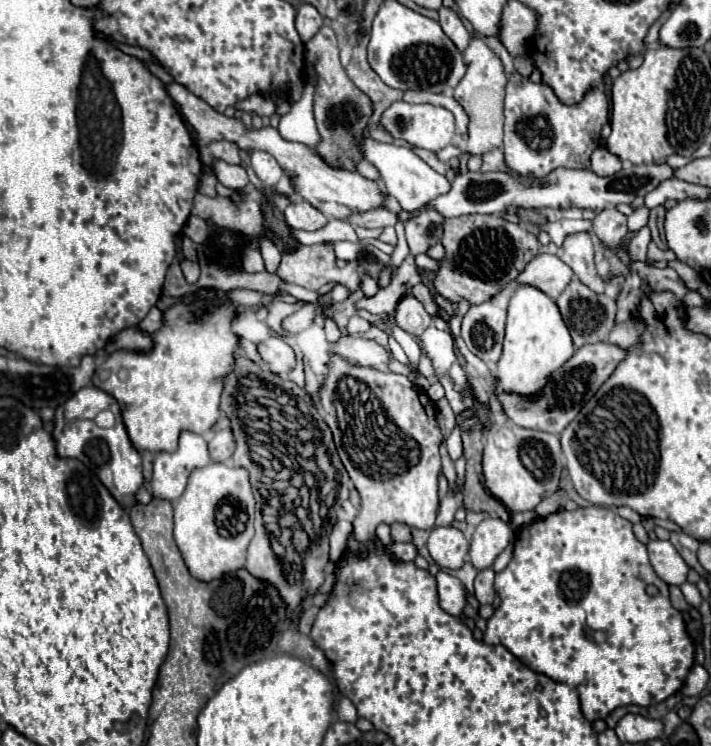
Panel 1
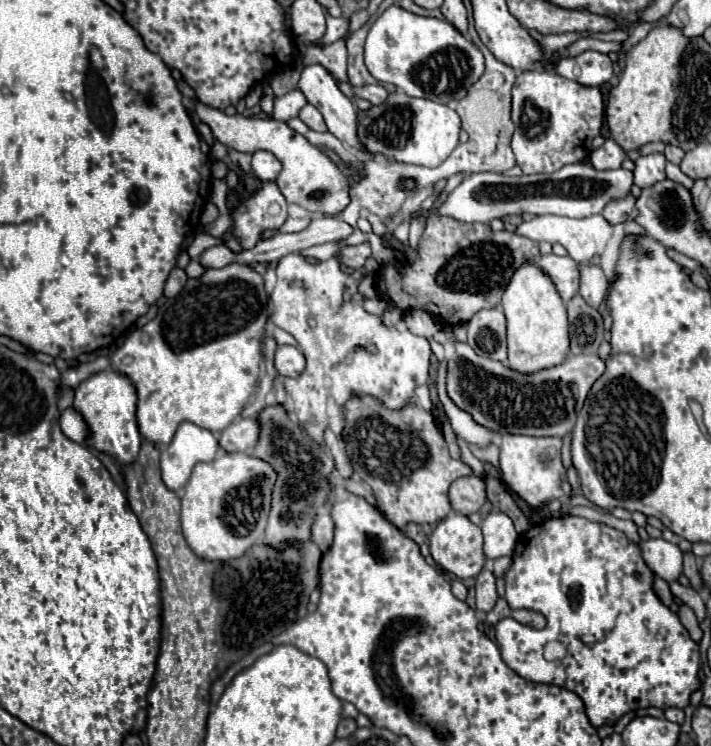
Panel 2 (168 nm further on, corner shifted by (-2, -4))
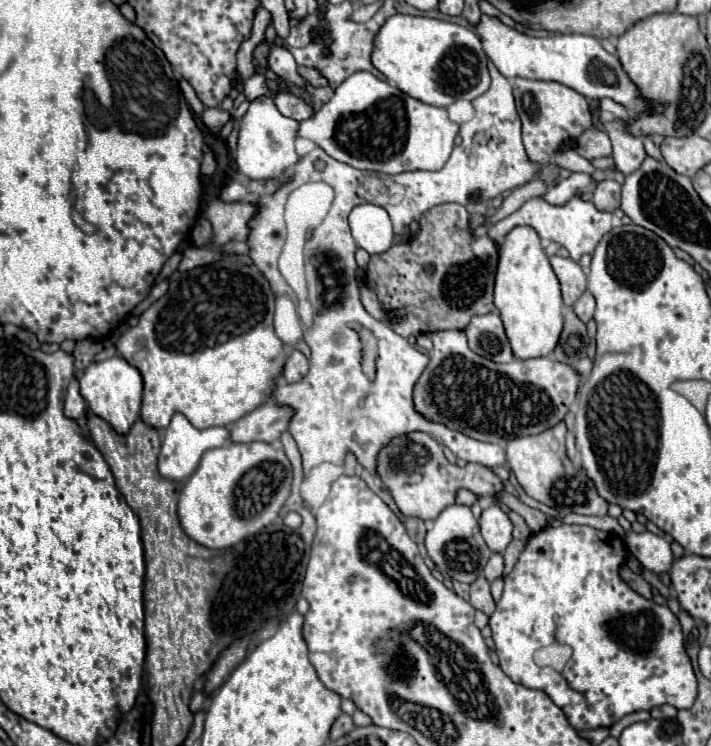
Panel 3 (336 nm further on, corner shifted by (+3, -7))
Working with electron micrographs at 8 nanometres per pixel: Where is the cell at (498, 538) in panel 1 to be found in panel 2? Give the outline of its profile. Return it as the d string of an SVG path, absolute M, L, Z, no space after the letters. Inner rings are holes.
M492 509L482 521L482 533L484 533L484 555L488 559L514 555L518 533L514 529L512 519L506 513Z

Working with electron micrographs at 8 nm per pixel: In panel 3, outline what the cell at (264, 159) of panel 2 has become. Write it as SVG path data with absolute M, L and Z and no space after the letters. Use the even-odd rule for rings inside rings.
M257 98L255 102L251 102L239 128L239 144L237 144L239 172L251 180L281 176L287 168L291 168L297 162L297 154L293 146L297 136L297 126L299 122L285 118L277 112L271 98Z

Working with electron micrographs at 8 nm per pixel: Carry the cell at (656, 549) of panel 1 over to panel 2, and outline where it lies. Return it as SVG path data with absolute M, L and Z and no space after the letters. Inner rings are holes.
M648 539L640 541L642 557L654 575L664 581L676 581L682 573L682 551L678 545L668 543L664 539Z

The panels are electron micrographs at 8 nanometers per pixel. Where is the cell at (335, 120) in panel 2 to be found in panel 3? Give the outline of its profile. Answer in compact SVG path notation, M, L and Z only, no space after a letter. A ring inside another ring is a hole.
M273 46L273 48L271 48L269 68L271 68L275 74L279 74L283 80L291 82L293 86L299 86L299 88L305 88L305 86L307 86L305 78L301 78L299 72L297 72L297 64L295 64L291 52L289 52L285 46Z

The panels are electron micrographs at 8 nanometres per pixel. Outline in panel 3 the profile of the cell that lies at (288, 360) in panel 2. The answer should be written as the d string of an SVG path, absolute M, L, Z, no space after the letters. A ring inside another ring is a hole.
M291 350L289 356L287 356L287 362L283 366L283 378L287 382L299 382L309 370L309 364L307 364L307 358L299 352L299 350Z

